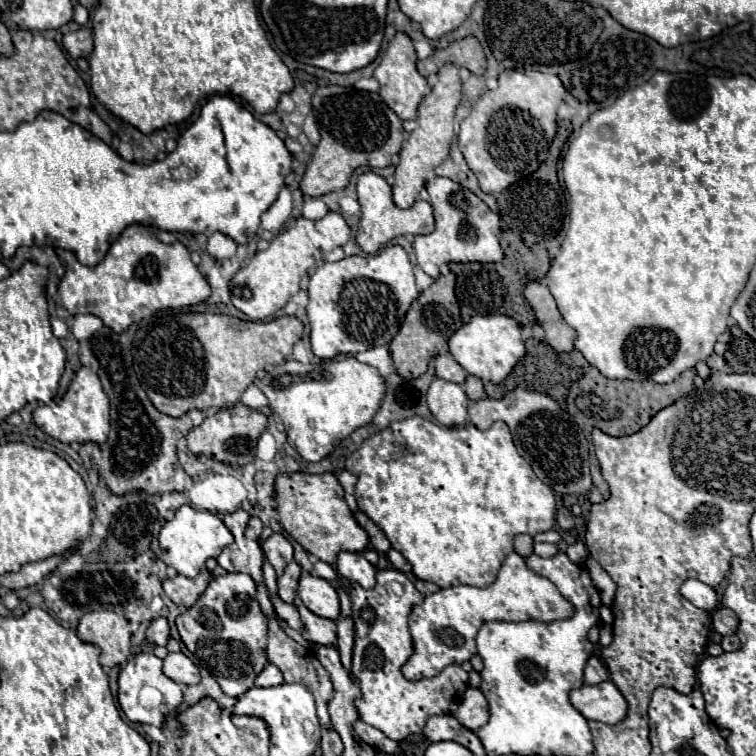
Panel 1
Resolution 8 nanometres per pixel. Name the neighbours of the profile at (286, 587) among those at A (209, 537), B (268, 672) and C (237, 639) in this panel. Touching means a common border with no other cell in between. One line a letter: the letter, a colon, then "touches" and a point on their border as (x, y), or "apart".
A: apart
B: apart
C: apart

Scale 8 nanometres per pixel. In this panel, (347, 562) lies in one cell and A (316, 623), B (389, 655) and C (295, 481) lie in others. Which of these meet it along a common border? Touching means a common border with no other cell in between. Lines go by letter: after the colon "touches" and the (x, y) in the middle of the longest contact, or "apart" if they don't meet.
A: apart
B: touches (363, 586)
C: touches (345, 550)

